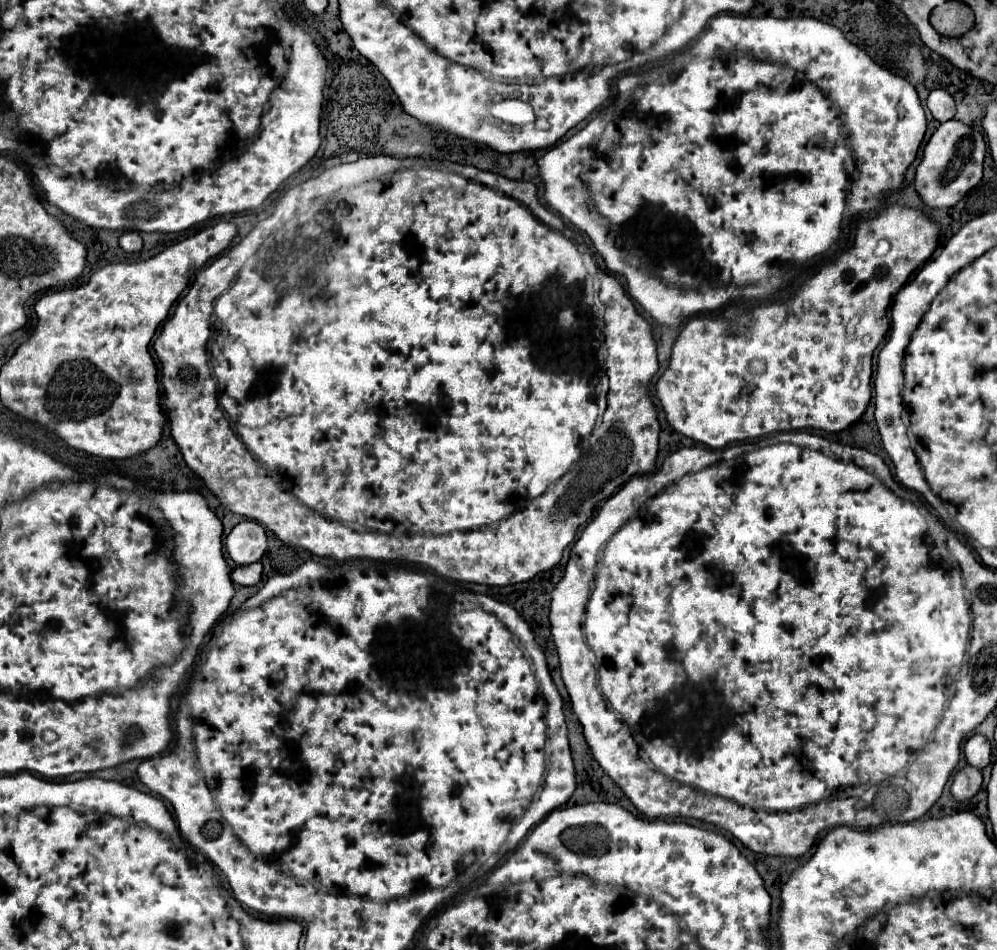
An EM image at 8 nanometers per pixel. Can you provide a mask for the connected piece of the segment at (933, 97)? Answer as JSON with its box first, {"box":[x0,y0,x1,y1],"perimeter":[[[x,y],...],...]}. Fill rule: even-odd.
{"box":[927,90,955,122],"perimeter":[[[933,90],[927,98],[927,108],[931,110],[933,118],[939,122],[947,122],[955,116],[955,102],[945,90]]]}

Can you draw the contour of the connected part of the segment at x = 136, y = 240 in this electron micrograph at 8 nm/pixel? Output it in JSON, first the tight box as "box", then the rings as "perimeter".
{"box":[119,230,143,252],"perimeter":[[[127,230],[127,232],[121,232],[121,236],[119,236],[119,246],[121,246],[125,252],[139,252],[141,246],[143,246],[143,240],[141,240],[139,232]]]}

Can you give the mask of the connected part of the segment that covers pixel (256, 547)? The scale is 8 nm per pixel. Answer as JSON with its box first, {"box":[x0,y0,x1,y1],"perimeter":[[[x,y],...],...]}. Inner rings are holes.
{"box":[225,520,267,564],"perimeter":[[[253,520],[239,522],[225,540],[227,554],[235,564],[259,562],[267,548],[267,536],[261,524]]]}

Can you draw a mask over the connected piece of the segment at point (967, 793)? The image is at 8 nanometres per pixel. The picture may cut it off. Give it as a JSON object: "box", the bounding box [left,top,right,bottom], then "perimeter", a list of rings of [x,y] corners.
{"box":[951,766,981,802],"perimeter":[[[971,766],[961,768],[951,784],[951,796],[955,802],[965,802],[971,800],[981,788],[981,770],[973,770]]]}

